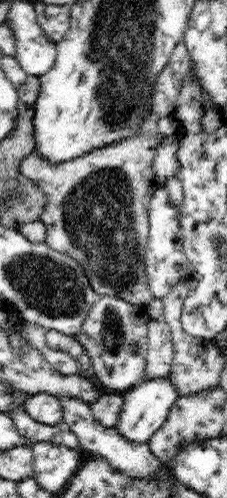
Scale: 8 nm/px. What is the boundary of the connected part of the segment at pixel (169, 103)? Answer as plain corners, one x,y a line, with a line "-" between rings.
182,41
174,47
168,65
156,77
148,117
134,137
120,139
64,163
50,163
32,153
17,167
46,196
46,207
39,219
46,228
43,243
76,259
98,296
111,295
134,305
149,304
155,298
147,285
142,261
149,239
148,206
151,195
160,187
152,171
159,145
157,120
173,116
182,81
190,67
191,59

